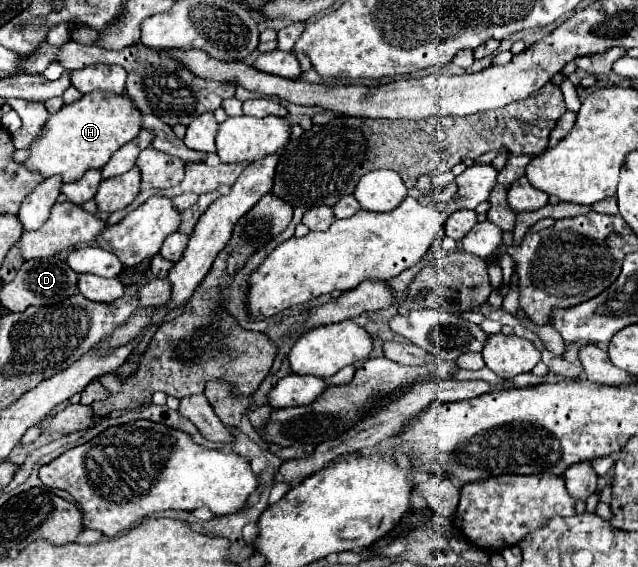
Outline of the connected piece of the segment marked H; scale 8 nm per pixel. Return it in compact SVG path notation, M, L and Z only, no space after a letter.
M99 92L83 94L81 100L63 106L47 120L41 134L29 146L31 156L25 166L45 178L59 174L63 182L73 182L89 168L103 168L117 148L139 134L141 126L143 114L135 110L135 104L125 94L119 94L119 98L107 98L107 94Z

